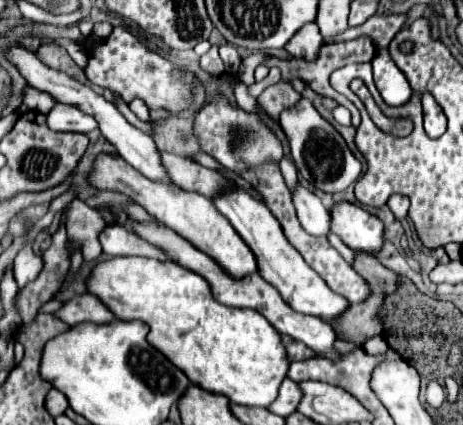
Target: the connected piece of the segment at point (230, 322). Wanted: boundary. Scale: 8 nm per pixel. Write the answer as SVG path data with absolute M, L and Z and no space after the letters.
M115 257L99 263L93 269L87 289L109 305L115 317L123 321L145 321L149 325L147 341L171 363L183 369L191 383L203 387L205 391L225 395L235 405L263 409L267 409L275 397L279 397L279 385L287 377L287 369L291 365L287 349L281 341L281 333L257 311L227 307L215 301L209 283L201 275L177 265L175 261L159 263L147 257Z

